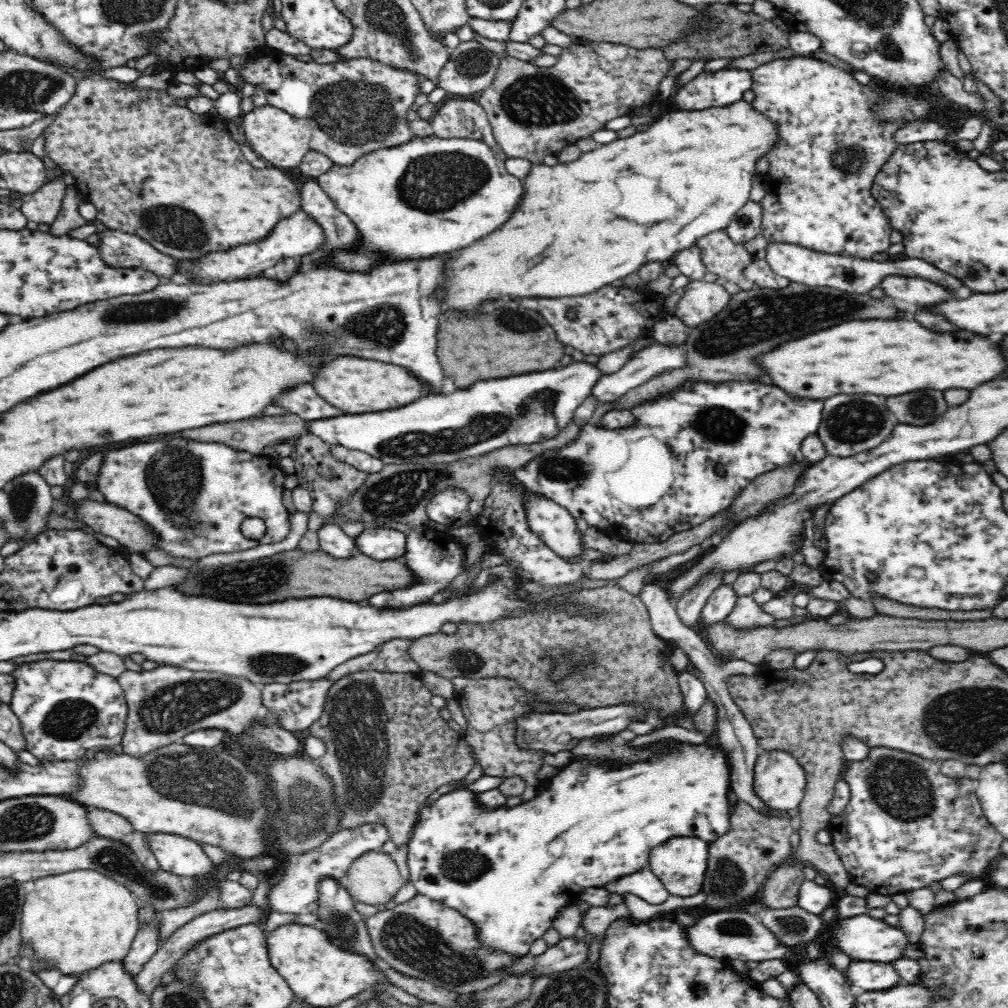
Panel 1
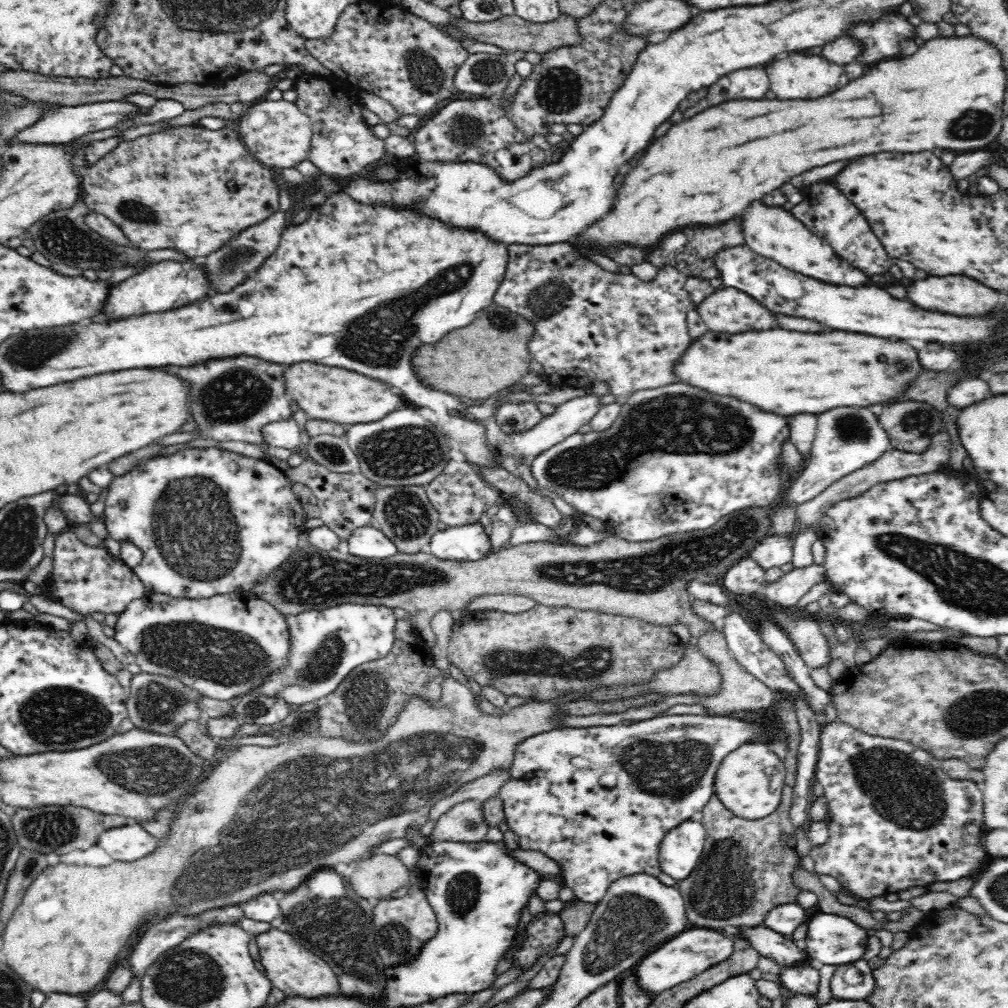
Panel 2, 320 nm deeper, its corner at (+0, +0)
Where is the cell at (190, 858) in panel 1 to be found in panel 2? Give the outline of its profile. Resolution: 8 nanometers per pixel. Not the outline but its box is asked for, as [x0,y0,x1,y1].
[96,822,158,862]

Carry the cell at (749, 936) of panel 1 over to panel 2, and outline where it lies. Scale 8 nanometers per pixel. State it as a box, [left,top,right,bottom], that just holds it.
[633,928,734,1000]

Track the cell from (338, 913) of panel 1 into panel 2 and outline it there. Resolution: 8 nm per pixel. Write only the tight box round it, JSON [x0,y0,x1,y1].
[279,868,384,998]

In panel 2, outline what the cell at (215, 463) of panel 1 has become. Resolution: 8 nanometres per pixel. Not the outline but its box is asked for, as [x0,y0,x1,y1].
[102,446,306,598]

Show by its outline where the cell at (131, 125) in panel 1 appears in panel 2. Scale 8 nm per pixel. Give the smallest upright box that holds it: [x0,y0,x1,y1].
[81,124,280,258]

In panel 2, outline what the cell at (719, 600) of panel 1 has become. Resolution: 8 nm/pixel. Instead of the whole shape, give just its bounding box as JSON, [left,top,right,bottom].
[717,556,766,596]

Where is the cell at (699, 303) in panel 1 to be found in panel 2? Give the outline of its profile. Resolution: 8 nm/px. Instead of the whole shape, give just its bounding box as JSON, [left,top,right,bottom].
[696,287,778,334]

